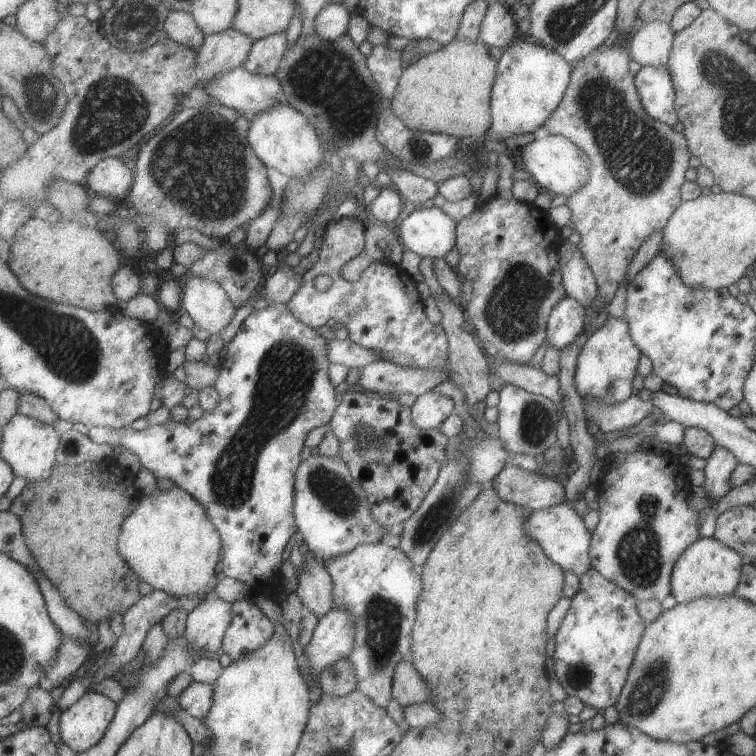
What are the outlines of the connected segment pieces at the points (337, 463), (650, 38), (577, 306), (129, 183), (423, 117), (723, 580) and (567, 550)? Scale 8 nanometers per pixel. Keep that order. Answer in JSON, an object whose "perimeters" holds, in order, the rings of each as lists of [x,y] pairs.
{"perimeters":[[[[318,454],[303,462],[296,480],[295,516],[300,533],[322,563],[357,550],[361,545],[388,540],[390,530],[373,514],[368,492],[339,458]]],[[[661,21],[639,23],[627,41],[630,57],[642,67],[645,65],[666,67],[674,38],[675,33],[669,23]]],[[[568,296],[562,298],[552,308],[546,342],[558,350],[569,346],[585,330],[586,312],[578,300]]],[[[109,157],[92,169],[88,185],[97,194],[121,199],[130,196],[136,180],[137,172],[121,157]]],[[[456,39],[437,52],[422,56],[403,71],[393,99],[393,112],[414,131],[455,135],[464,143],[480,144],[492,125],[491,91],[495,82],[497,60],[490,56],[486,44],[467,39]]],[[[702,537],[678,558],[671,575],[671,594],[678,603],[701,597],[732,595],[741,580],[744,558],[713,537]]],[[[565,501],[548,509],[530,512],[525,520],[525,532],[531,540],[540,544],[544,553],[560,566],[564,573],[572,572],[580,578],[592,568],[590,555],[592,534],[588,532],[583,518],[578,516],[570,502]]]]}

